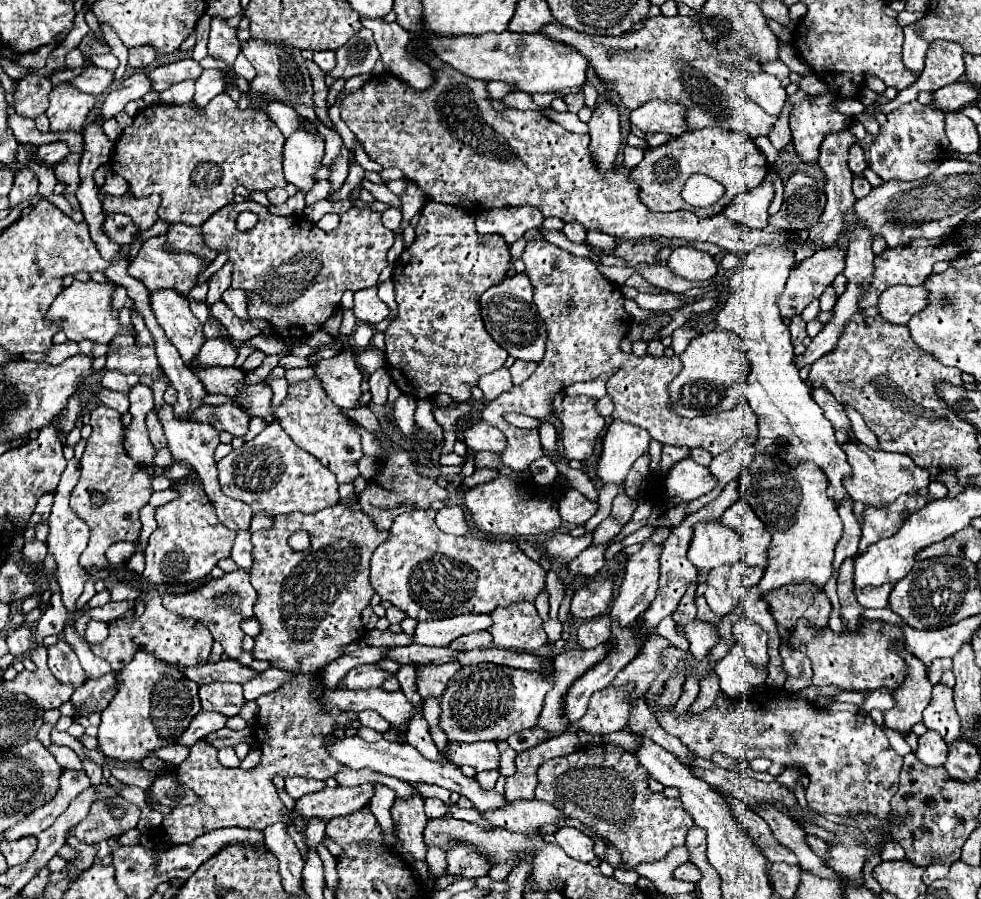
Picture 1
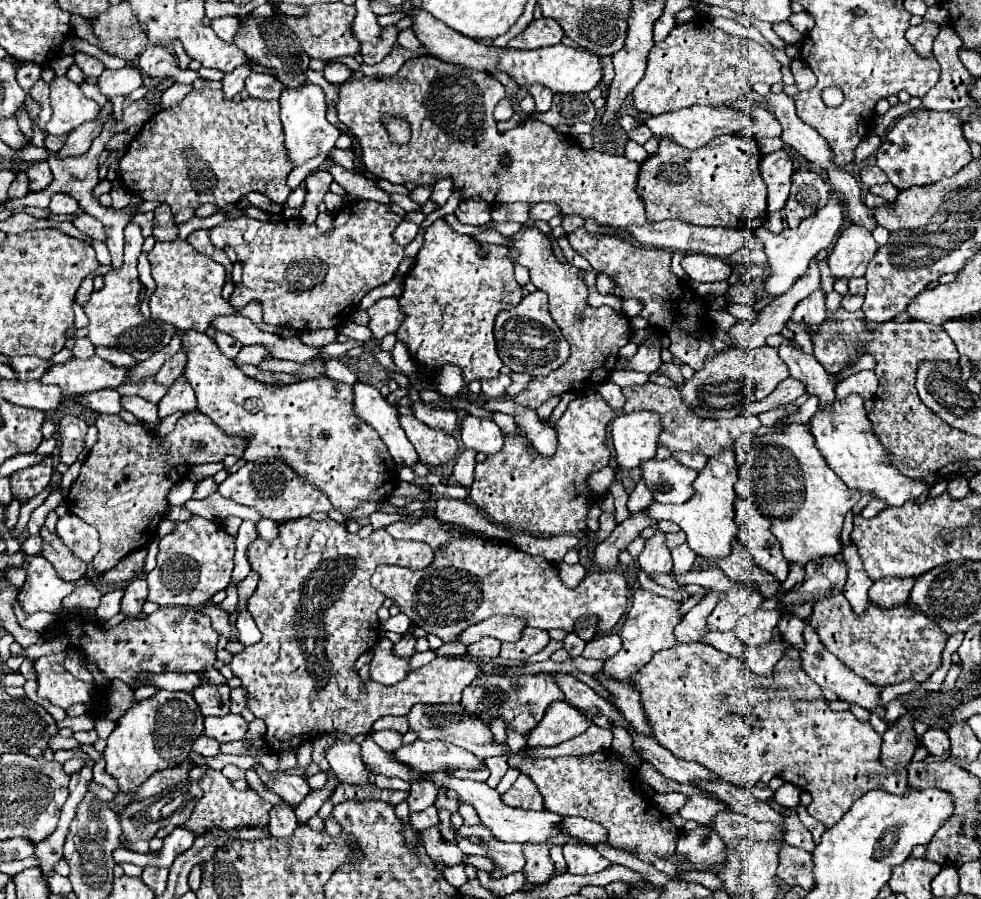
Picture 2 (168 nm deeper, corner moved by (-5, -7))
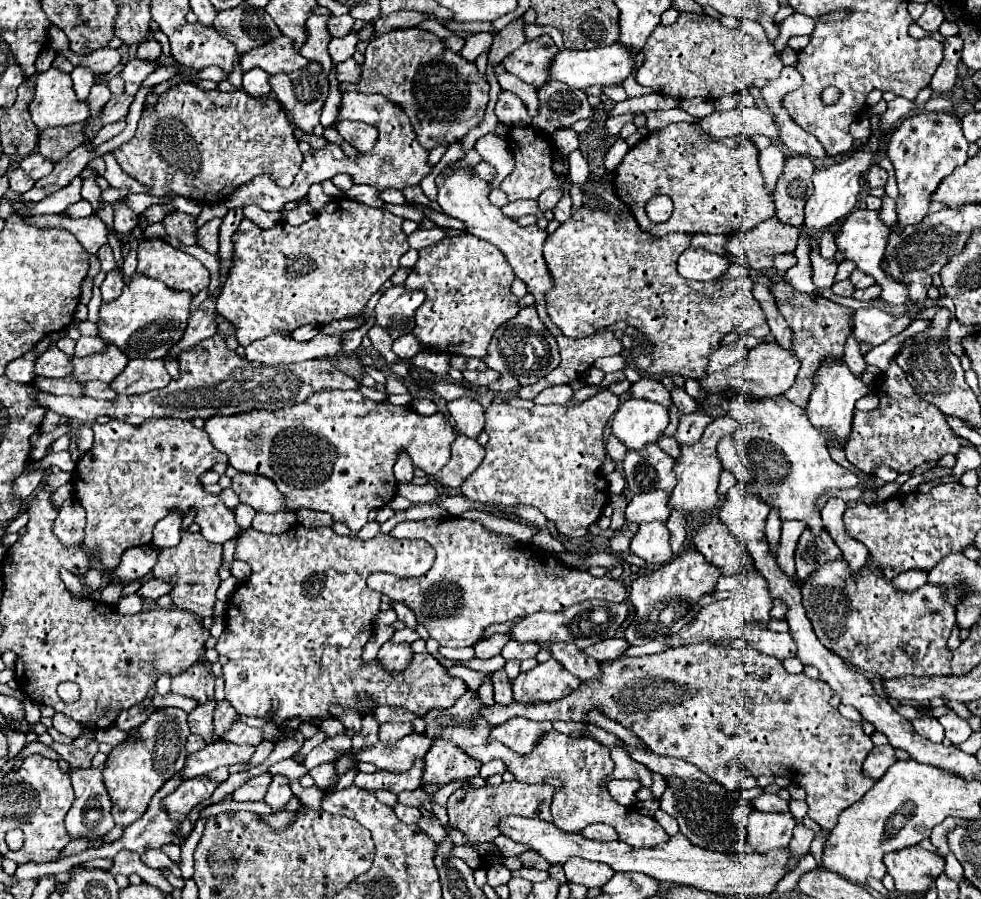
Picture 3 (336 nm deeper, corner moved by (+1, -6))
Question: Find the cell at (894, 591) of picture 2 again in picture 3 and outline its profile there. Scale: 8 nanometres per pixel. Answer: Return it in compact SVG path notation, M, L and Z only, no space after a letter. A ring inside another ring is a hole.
M917 569L917 571L907 571L907 573L901 573L899 577L893 579L893 585L901 591L911 591L911 589L919 589L927 583L927 571L923 569Z

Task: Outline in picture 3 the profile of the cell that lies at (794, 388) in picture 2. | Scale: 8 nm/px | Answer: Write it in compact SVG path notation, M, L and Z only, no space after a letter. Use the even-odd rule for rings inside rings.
M725 415L721 419L711 421L711 425L707 425L707 429L703 431L703 437L697 441L697 445L687 445L681 447L681 455L679 459L675 459L675 467L673 471L677 473L677 485L671 493L671 509L679 509L683 511L685 519L689 525L697 525L707 513L715 511L719 495L717 495L717 485L719 485L719 475L721 475L721 461L717 457L717 443L723 435L729 435L737 429L739 425L735 423L735 419L731 415Z

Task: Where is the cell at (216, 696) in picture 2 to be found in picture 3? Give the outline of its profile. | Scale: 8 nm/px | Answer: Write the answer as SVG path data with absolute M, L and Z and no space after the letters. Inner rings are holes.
M207 663L191 665L191 669L185 669L183 673L175 675L171 691L185 695L185 697L193 697L199 703L205 703L205 701L213 699L215 677Z

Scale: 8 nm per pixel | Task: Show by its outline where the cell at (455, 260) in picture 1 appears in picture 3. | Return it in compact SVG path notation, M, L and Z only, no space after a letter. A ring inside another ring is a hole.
M461 233L457 237L449 237L447 241L441 241L433 247L425 247L419 251L419 261L411 269L405 287L407 289L423 289L427 293L425 303L415 313L415 329L413 335L421 341L427 349L439 349L451 355L465 355L465 357L479 357L483 359L487 355L489 341L497 329L497 325L509 321L519 313L519 299L511 293L511 283L515 279L515 273L511 273L511 267L507 265L507 259L495 245L489 245L487 241L473 237L469 233Z

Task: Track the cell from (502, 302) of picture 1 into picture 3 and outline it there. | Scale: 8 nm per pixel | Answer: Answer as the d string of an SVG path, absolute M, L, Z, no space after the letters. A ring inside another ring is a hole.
M523 307L517 313L517 317L509 319L495 331L483 363L501 375L503 373L513 375L519 381L519 387L525 387L525 385L531 385L533 381L543 379L559 365L559 349L557 349L555 337L541 323L535 307Z

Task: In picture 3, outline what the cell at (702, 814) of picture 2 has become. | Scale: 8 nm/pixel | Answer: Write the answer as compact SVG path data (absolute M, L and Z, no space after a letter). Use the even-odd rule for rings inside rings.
M665 777L667 789L661 795L659 803L665 813L677 819L681 833L701 849L711 849L717 853L733 853L733 847L743 843L745 821L753 811L751 801L743 799L737 791L727 791L719 783L703 783L695 779Z

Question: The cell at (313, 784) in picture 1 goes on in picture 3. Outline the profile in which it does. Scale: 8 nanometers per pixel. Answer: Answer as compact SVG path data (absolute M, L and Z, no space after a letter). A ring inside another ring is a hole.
M269 773L257 775L257 777L249 779L247 783L243 783L241 787L237 787L235 793L233 793L233 799L235 801L263 801L269 783L271 783L271 775Z

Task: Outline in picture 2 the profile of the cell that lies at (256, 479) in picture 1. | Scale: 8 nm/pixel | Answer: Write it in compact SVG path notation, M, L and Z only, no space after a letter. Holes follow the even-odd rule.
M259 458L257 462L245 462L235 474L229 474L223 484L219 484L219 494L237 504L255 508L261 516L273 518L277 522L295 520L309 516L311 512L329 512L333 506L317 486L305 482L285 460L281 458Z

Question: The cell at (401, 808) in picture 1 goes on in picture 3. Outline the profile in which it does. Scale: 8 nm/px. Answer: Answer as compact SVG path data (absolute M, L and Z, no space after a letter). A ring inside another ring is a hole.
M433 741L431 749L425 757L425 773L423 773L423 785L425 783L441 783L447 785L453 779L467 779L477 775L481 769L481 763L473 757L467 757L457 745L451 745L451 741Z

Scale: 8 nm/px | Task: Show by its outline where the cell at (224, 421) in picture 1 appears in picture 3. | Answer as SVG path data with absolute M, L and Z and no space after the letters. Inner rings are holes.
M113 419L105 425L93 423L93 431L93 449L77 461L71 483L75 497L87 511L83 545L99 557L107 571L119 565L123 551L151 543L153 527L169 511L187 515L189 509L195 509L195 521L211 543L225 543L239 535L233 511L219 495L207 493L199 481L213 465L227 463L227 455L211 445L203 429L181 419L147 419L137 427Z

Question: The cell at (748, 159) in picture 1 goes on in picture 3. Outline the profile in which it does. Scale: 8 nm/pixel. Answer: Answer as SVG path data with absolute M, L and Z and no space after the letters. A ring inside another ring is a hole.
M671 123L655 133L649 133L643 141L639 141L629 153L623 157L619 167L615 169L615 193L629 207L633 217L637 219L641 231L655 233L655 237L663 237L673 231L681 233L741 233L747 231L761 221L775 217L773 193L767 193L763 185L763 175L759 173L757 163L759 151L749 137L727 137L723 141L707 141L703 133L699 133L699 125L691 123ZM655 195L667 195L673 201L673 215L665 223L651 223L645 213L645 203Z

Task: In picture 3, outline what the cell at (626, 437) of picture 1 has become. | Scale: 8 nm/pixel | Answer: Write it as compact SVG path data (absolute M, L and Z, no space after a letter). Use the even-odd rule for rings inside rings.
M631 397L613 415L611 431L619 441L623 441L627 445L627 449L643 449L647 443L655 443L667 425L669 425L669 413L663 405L647 401L647 399Z

